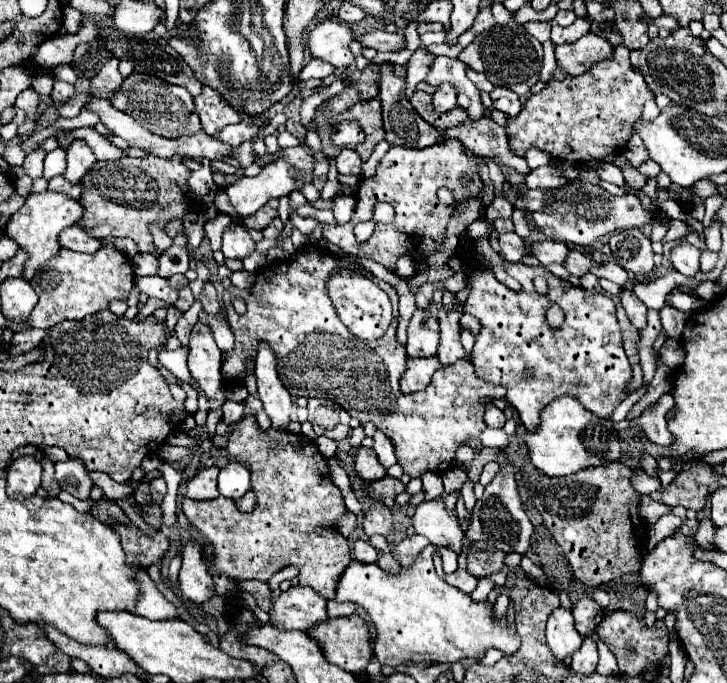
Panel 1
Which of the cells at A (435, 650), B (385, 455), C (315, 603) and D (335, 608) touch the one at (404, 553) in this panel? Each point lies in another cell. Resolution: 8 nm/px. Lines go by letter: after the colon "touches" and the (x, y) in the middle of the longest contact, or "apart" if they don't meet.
A: touches (415, 558)
B: apart
C: apart
D: apart

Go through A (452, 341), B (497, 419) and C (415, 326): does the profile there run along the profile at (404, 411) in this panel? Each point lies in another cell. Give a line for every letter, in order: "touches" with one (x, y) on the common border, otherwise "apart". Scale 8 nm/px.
A: touches (455, 361)
B: touches (484, 413)
C: touches (405, 351)

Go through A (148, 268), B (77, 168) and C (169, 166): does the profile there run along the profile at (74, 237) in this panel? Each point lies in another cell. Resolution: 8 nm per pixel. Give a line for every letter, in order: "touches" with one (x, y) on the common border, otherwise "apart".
A: apart
B: apart
C: touches (87, 232)

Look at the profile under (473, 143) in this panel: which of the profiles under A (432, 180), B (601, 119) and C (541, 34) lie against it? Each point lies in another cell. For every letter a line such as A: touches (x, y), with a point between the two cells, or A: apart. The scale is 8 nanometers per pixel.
A: touches (455, 139)
B: touches (509, 146)
C: apart

